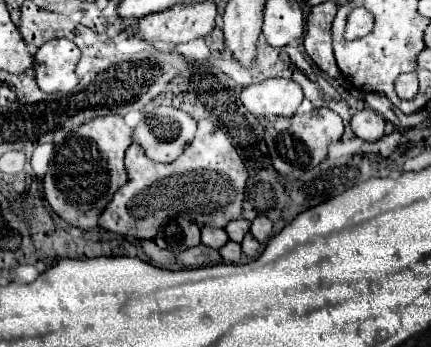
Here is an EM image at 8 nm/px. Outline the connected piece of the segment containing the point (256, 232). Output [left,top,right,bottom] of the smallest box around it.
[250,216,272,242]

